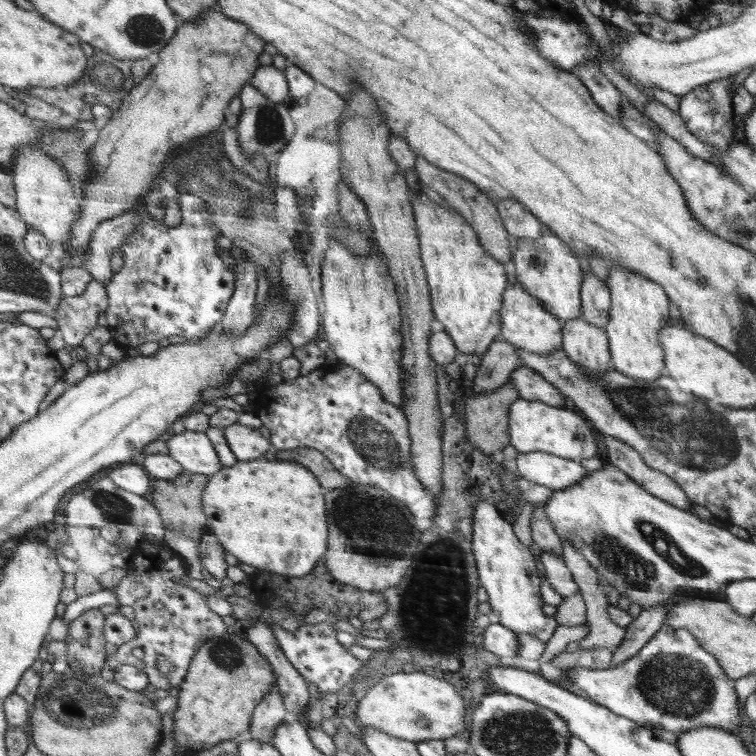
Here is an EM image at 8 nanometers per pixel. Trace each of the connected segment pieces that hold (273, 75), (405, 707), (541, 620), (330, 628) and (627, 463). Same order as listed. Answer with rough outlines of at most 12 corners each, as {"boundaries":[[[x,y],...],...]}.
{"boundaries":[[[261,65],[248,81],[264,98],[288,98],[289,81],[274,65]],[[415,670],[360,697],[360,728],[417,743],[464,736],[454,685]],[[478,500],[473,555],[499,624],[546,644],[528,547],[494,504]],[[335,624],[270,625],[284,657],[321,693],[341,690],[365,662]],[[605,436],[605,463],[646,492],[690,512],[693,504],[666,473],[632,445]]]}

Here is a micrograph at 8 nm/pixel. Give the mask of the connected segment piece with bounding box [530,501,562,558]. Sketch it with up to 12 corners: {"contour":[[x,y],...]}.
{"contour":[[545,503],[535,504],[532,540],[542,552],[561,558],[560,540]]}

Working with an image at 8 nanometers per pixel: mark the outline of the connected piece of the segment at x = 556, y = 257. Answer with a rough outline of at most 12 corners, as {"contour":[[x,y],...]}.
{"contour":[[554,232],[513,238],[516,280],[564,321],[584,272]]}

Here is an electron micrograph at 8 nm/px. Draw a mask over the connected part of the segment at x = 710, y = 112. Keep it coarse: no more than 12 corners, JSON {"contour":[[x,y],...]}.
{"contour":[[729,76],[680,100],[688,131],[712,149],[735,140]]}

